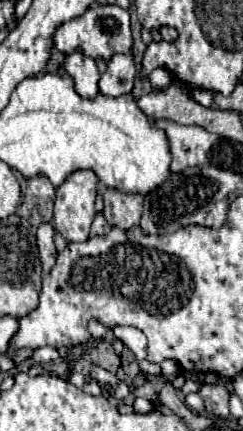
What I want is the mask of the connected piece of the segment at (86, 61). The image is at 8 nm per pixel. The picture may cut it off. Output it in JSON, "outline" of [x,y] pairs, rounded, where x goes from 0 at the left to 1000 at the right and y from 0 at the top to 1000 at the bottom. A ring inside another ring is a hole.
{"outline":[[[309,114],[300,123],[267,128],[259,155],[309,183],[309,206],[325,211],[325,220],[342,220],[350,230],[383,230],[407,216],[399,193],[416,174],[399,165],[383,132],[358,132],[325,114]]]}

